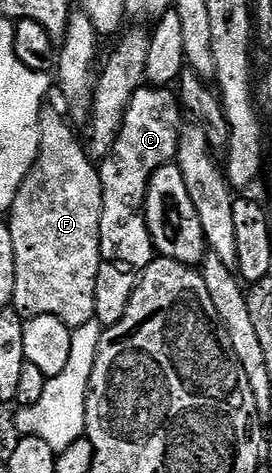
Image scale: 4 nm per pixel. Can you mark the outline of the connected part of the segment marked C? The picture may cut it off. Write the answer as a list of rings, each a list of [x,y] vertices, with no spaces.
[[[172,88],[138,89],[127,107],[113,150],[100,162],[103,219],[101,266],[95,287],[95,320],[102,327],[114,325],[123,319],[141,272],[155,260],[153,240],[145,218],[145,200],[151,175],[176,158],[183,128],[181,115],[183,119],[183,108],[178,94]]]

